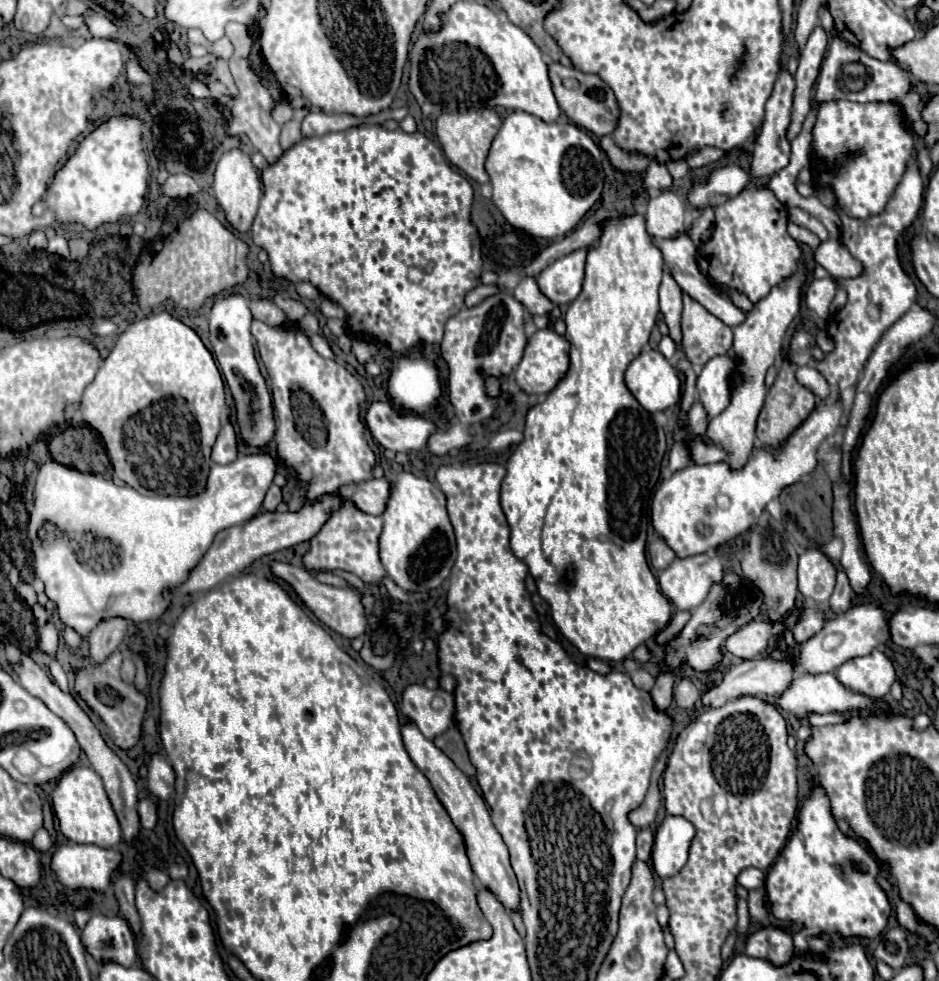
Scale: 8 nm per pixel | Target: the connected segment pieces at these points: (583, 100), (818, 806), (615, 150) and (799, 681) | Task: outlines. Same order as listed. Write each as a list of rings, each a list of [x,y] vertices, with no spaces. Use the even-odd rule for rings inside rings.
[[[550,61],[548,63],[548,75],[552,79],[552,91],[556,95],[556,101],[560,103],[560,109],[578,125],[594,135],[610,135],[618,123],[618,105],[614,99],[612,89],[598,77],[582,73],[574,67],[564,67],[560,63]]]
[[[820,785],[814,787],[802,805],[790,841],[766,875],[766,895],[772,915],[802,927],[802,931],[792,937],[794,955],[808,955],[808,939],[812,939],[812,935],[824,935],[826,939],[832,935],[844,939],[878,937],[890,915],[886,893],[876,885],[878,871],[880,863],[876,857],[860,841],[850,839],[836,827],[824,789]]]
[[[600,141],[600,147],[606,151],[610,163],[622,173],[644,173],[648,169],[648,163],[650,163],[648,157],[626,153],[614,141]]]
[[[824,673],[824,675],[796,675],[790,689],[784,691],[778,697],[778,705],[786,711],[792,711],[796,717],[806,717],[806,713],[834,713],[834,711],[860,711],[864,707],[870,707],[870,699],[866,699],[860,693],[854,693],[852,689],[844,687],[836,675]]]

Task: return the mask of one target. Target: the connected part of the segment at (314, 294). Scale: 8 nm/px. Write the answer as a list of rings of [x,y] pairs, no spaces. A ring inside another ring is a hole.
[[[296,283],[296,291],[298,291],[300,297],[306,297],[310,301],[316,301],[320,297],[318,289],[314,289],[310,283]]]

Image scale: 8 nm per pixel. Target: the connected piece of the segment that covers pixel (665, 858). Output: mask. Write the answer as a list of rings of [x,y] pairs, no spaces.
[[[666,815],[660,829],[656,831],[652,847],[652,869],[660,879],[672,877],[684,867],[694,833],[694,825],[684,817]]]

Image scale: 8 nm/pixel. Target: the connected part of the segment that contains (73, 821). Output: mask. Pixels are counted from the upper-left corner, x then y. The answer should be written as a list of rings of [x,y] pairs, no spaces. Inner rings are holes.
[[[74,767],[74,769],[68,769],[60,777],[60,781],[52,793],[52,809],[54,809],[54,815],[58,817],[60,833],[74,843],[116,847],[122,841],[122,831],[118,825],[116,813],[110,805],[110,799],[104,791],[102,779],[90,767]]]

